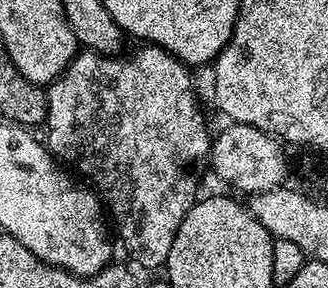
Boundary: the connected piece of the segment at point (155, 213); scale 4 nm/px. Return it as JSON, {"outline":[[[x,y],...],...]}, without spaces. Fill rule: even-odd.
{"outline":[[[141,45],[138,48],[134,55],[128,55],[128,53],[100,55],[94,51],[78,50],[77,56],[69,62],[65,72],[55,82],[48,84],[47,117],[43,124],[44,131],[46,131],[45,135],[43,134],[43,139],[54,159],[68,165],[78,176],[86,175],[90,179],[88,182],[97,198],[101,200],[104,210],[115,228],[116,238],[119,243],[119,238],[121,238],[126,253],[141,267],[161,269],[164,268],[167,261],[167,253],[171,253],[171,241],[175,241],[175,233],[179,233],[179,225],[183,225],[183,217],[187,217],[187,213],[199,198],[197,170],[200,169],[201,163],[203,167],[209,158],[211,130],[209,131],[208,125],[205,124],[205,115],[201,112],[203,107],[194,91],[193,75],[190,68],[161,47]]]}

